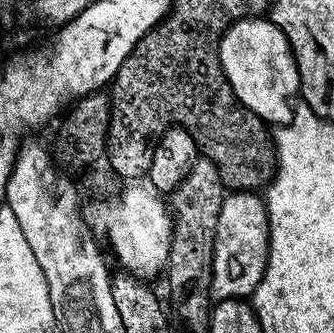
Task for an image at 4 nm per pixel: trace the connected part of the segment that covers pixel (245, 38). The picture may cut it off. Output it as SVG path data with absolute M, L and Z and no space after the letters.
M251 17L231 23L218 40L218 56L220 65L232 85L236 97L247 109L259 115L267 125L281 125L290 122L295 109L293 99L296 99L300 91L298 70L288 41L275 23L271 23L266 17Z

